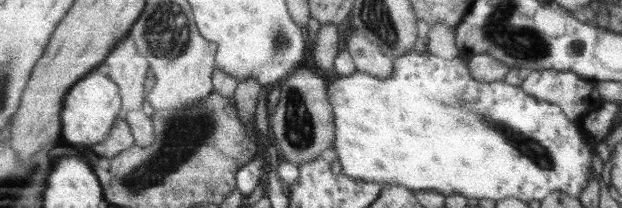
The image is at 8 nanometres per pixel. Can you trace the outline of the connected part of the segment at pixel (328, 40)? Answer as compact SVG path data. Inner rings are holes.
M321 24L312 48L314 62L324 72L335 70L335 60L340 52L340 32L335 24Z

